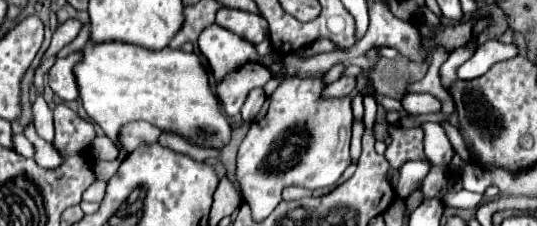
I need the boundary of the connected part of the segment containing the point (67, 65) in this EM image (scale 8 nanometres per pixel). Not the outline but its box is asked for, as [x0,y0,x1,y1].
[48,51,82,101]

